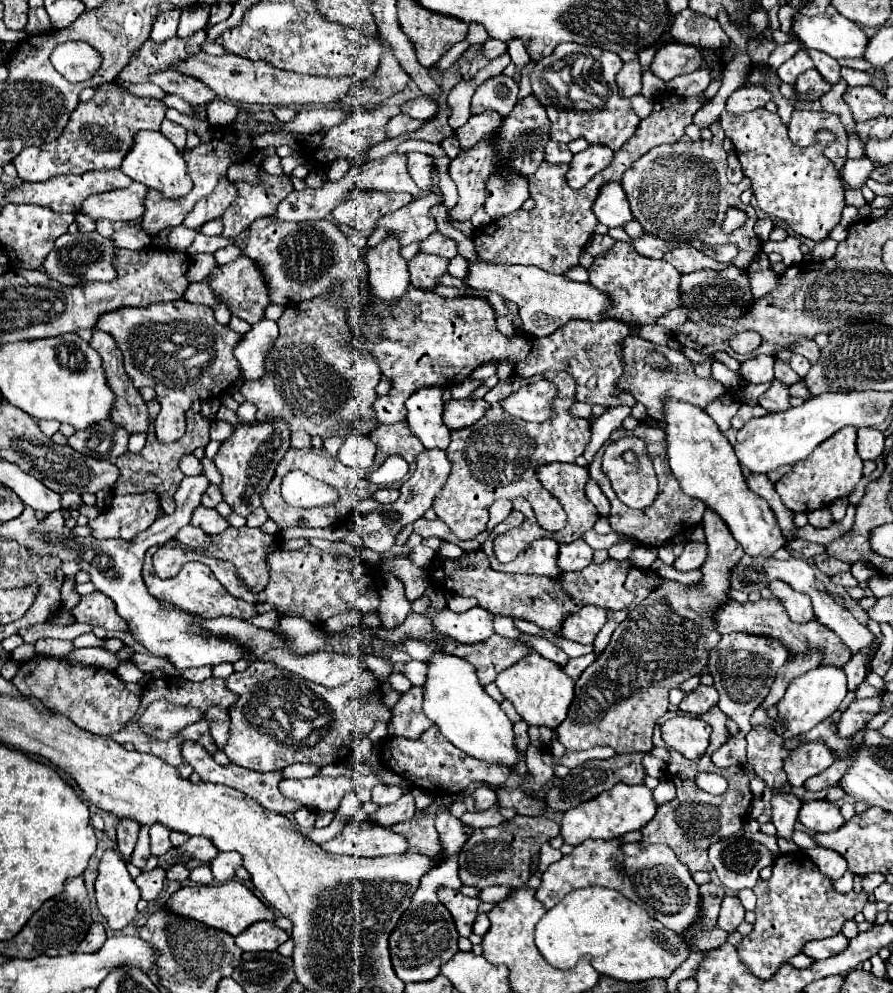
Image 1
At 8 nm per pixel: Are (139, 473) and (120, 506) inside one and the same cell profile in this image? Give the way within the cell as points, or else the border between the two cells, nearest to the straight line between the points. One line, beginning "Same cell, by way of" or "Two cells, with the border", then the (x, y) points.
Two cells, with the border (113, 494), (141, 494), (156, 491), (158, 494), (160, 494), (163, 514)

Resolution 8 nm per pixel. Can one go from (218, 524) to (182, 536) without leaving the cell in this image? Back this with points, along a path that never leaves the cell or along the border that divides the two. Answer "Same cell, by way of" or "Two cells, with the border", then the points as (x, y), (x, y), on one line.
Two cells, with the border (191, 524), (193, 524), (195, 527), (200, 527), (201, 529), (204, 529), (207, 533), (210, 533), (212, 536)

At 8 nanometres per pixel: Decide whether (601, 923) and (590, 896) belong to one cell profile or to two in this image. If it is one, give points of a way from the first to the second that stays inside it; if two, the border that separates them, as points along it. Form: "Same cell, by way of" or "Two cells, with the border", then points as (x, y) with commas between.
Same cell, by way of (595, 909)

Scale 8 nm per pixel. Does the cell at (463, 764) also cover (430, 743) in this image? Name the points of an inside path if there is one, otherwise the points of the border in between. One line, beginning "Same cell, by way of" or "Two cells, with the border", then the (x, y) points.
Same cell, by way of (452, 761)

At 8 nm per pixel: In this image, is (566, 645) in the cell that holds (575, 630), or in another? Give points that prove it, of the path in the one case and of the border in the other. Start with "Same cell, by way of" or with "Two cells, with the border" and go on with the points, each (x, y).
Two cells, with the border (561, 638), (567, 638), (571, 641), (580, 644), (593, 644)

